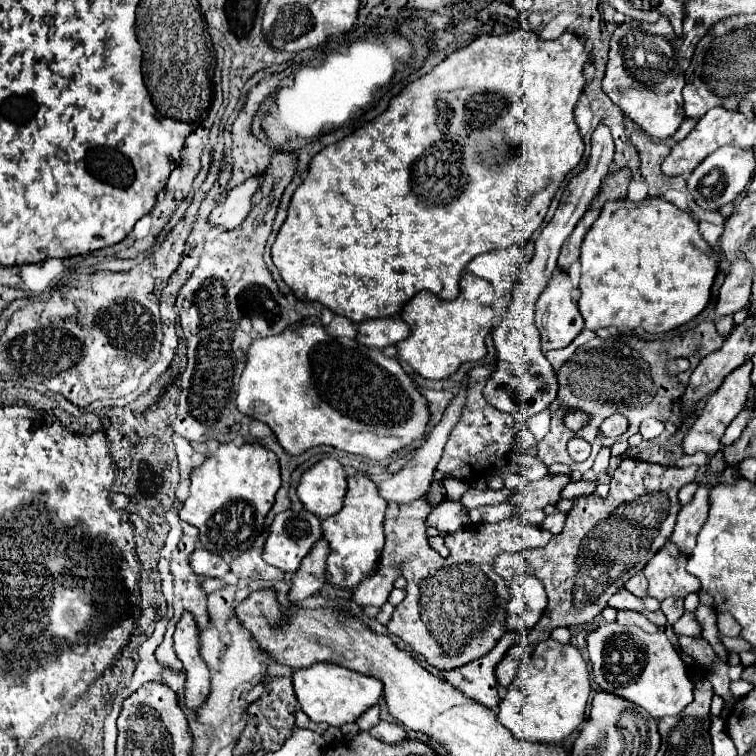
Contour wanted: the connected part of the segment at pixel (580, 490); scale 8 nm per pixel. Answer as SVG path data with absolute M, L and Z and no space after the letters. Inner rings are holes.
M586 479L570 481L560 492L560 497L562 499L571 499L573 497L588 496L594 493L594 487L596 487L594 481L586 481Z

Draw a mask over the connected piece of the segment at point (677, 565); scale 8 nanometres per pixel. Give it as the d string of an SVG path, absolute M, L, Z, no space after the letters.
M674 543L666 545L650 559L642 569L648 579L648 595L662 601L666 597L686 597L688 593L700 591L698 577L686 571L686 555Z

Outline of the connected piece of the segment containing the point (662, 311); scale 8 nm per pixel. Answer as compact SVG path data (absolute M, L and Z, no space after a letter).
M646 197L644 203L628 199L612 201L602 207L600 217L594 221L582 241L582 277L578 309L590 331L598 327L616 327L618 331L632 331L642 327L656 335L676 329L694 319L708 303L710 287L718 273L716 255L700 237L694 219L664 199Z

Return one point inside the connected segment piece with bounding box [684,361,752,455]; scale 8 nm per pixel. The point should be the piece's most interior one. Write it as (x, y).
(705, 434)

